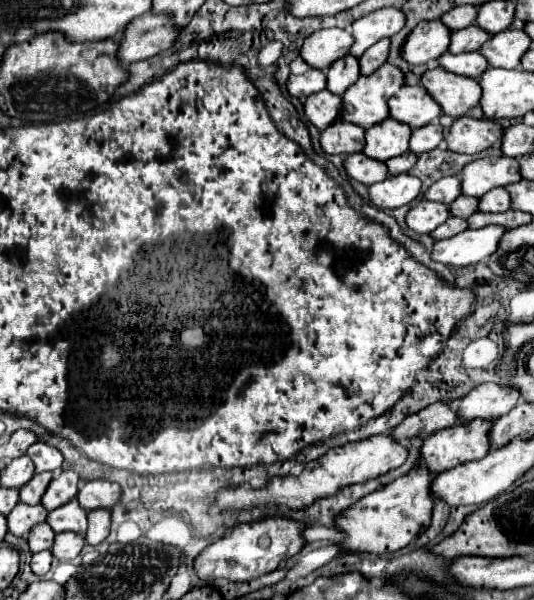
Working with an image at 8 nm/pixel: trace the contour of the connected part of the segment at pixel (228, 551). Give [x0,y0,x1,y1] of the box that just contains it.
[195,517,305,581]

